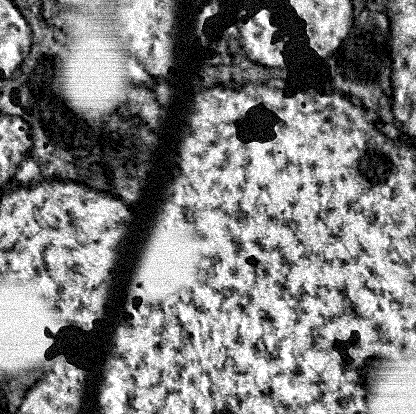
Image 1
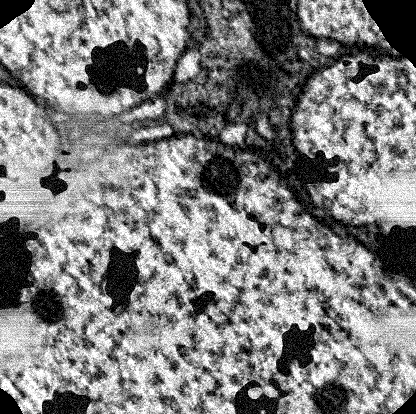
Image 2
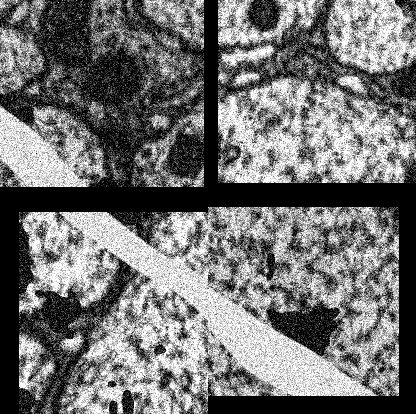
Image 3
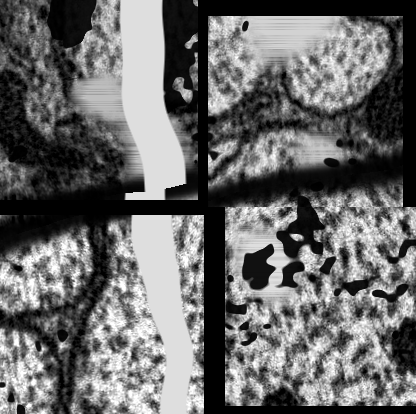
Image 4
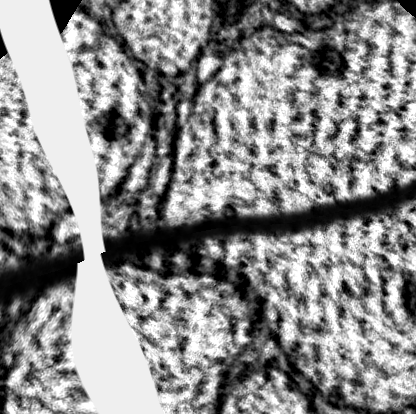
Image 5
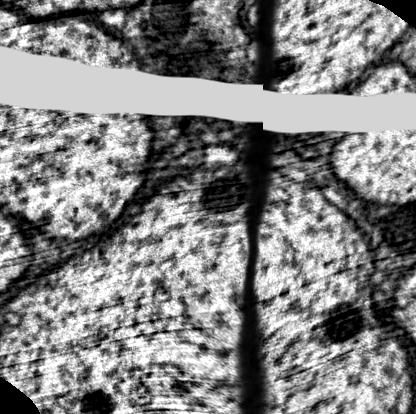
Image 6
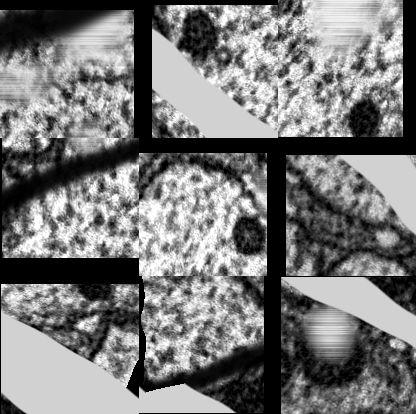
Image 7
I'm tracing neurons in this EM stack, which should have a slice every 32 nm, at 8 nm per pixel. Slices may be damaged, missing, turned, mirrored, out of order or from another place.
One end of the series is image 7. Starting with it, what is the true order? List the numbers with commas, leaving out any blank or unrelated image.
7, 3, 5, 2, 6, 1, 4

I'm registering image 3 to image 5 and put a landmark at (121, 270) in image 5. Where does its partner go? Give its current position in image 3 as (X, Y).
(91, 132)

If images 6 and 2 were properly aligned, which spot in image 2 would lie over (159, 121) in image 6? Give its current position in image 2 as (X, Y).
(284, 104)

